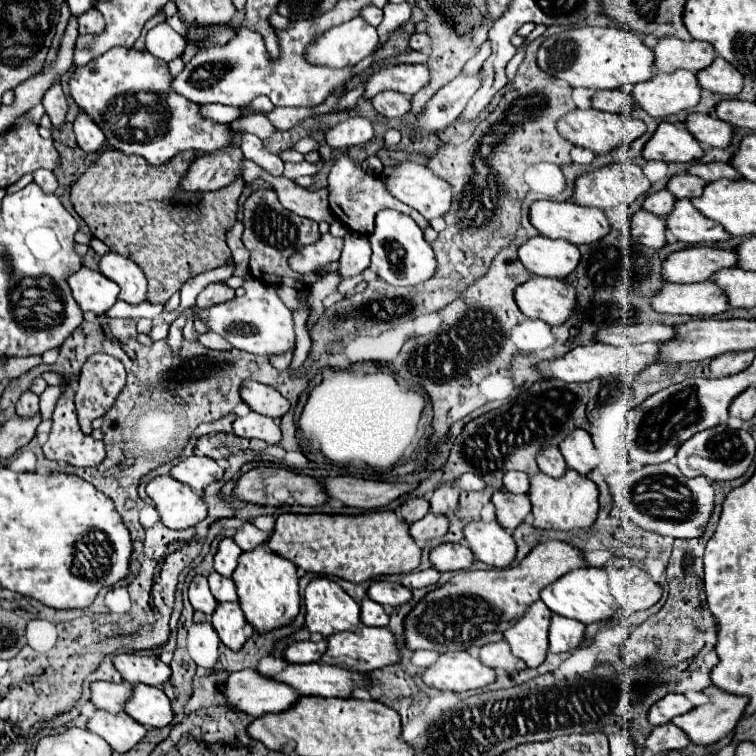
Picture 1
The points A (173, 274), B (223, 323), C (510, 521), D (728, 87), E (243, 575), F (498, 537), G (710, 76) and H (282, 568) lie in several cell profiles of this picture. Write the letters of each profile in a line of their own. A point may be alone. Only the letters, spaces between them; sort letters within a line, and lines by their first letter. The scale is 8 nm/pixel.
A
B
C
D G
E H
F

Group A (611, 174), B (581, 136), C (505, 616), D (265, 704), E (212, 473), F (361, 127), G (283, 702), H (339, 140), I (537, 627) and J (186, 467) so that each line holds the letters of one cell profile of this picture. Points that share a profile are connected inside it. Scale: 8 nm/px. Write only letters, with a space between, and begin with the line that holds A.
A
B
C
D G
E J
F H
I

